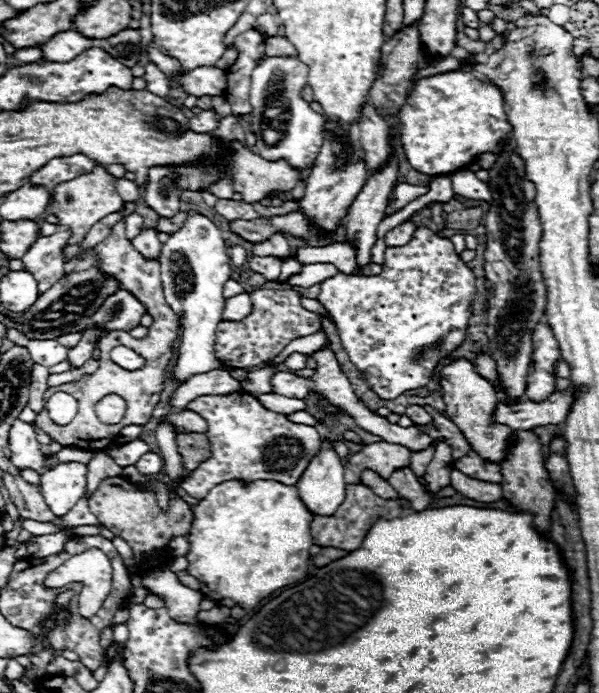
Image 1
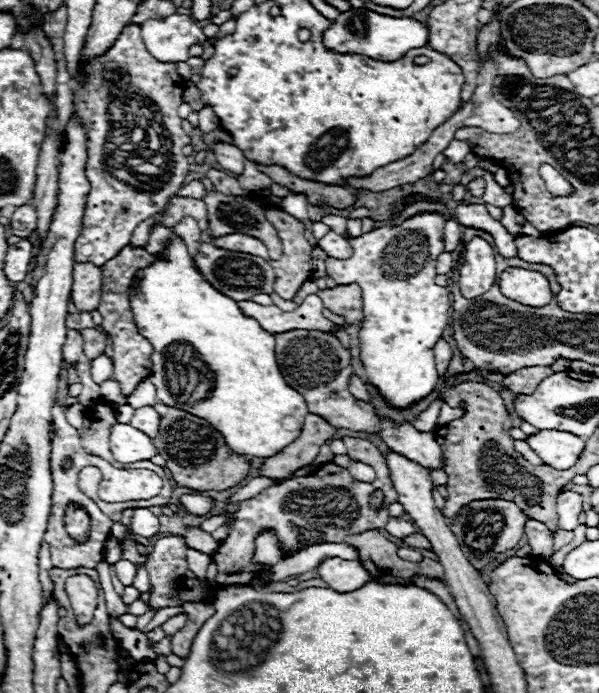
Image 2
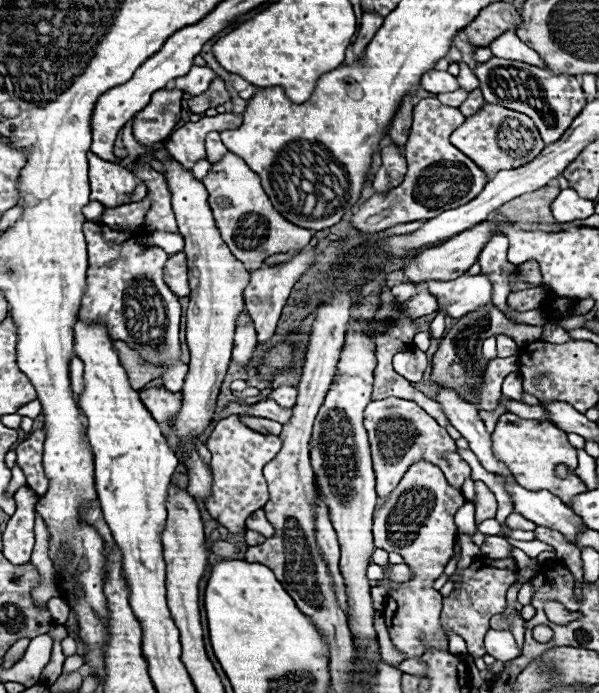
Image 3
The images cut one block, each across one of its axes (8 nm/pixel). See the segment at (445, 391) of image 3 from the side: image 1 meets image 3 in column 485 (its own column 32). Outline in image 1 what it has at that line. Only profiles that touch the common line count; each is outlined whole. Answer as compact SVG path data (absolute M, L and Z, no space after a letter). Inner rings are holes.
M16 420L10 428L10 450L12 462L22 468L40 470L44 466L44 448L36 440L36 432L28 422Z

